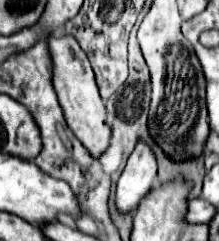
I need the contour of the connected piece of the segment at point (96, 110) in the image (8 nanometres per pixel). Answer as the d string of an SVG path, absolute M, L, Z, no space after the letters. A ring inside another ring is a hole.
M50 36L48 46L50 46L52 62L54 62L54 90L58 94L60 106L64 110L66 122L68 122L70 130L74 132L74 136L90 152L90 156L100 158L106 152L106 148L110 146L112 128L106 122L106 108L98 94L90 62L88 62L84 50L78 46L78 42L72 36L62 36L62 38Z

